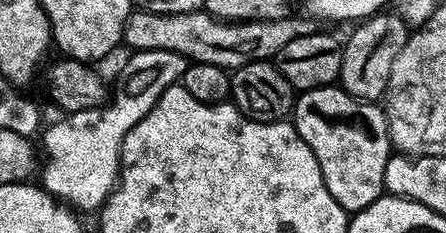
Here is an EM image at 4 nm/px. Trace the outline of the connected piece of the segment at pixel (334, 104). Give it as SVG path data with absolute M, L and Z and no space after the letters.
M339 84L304 90L295 100L293 125L301 140L313 148L313 156L317 156L317 164L321 164L321 176L325 176L325 188L329 188L333 200L337 200L343 210L358 212L384 197L385 164L391 158L393 147L387 115L382 105L355 98Z

